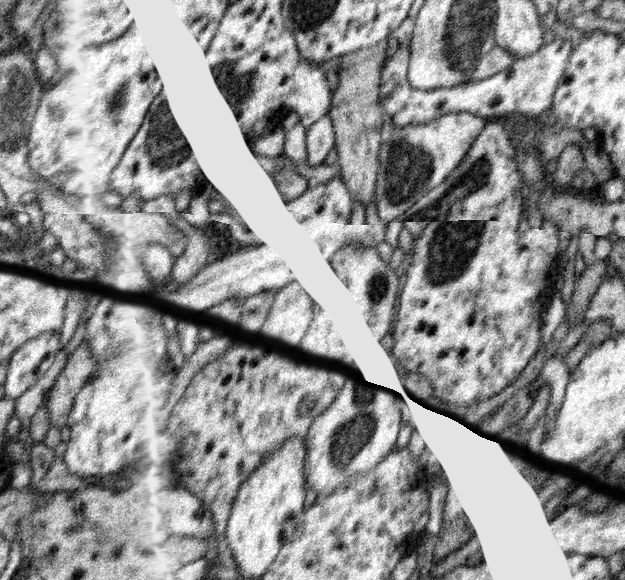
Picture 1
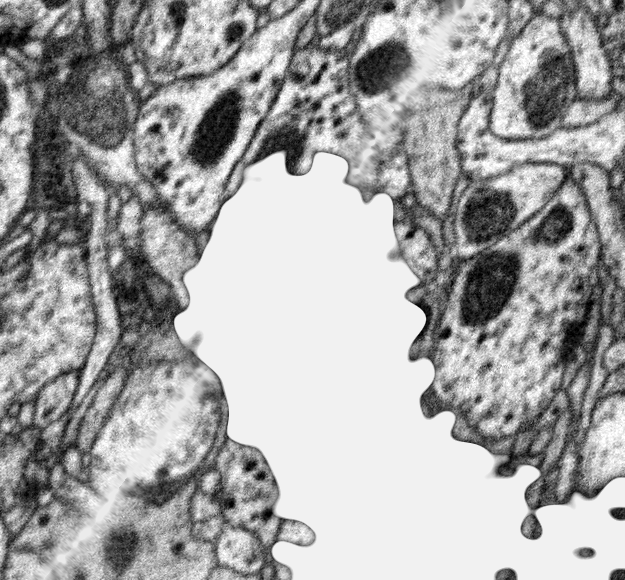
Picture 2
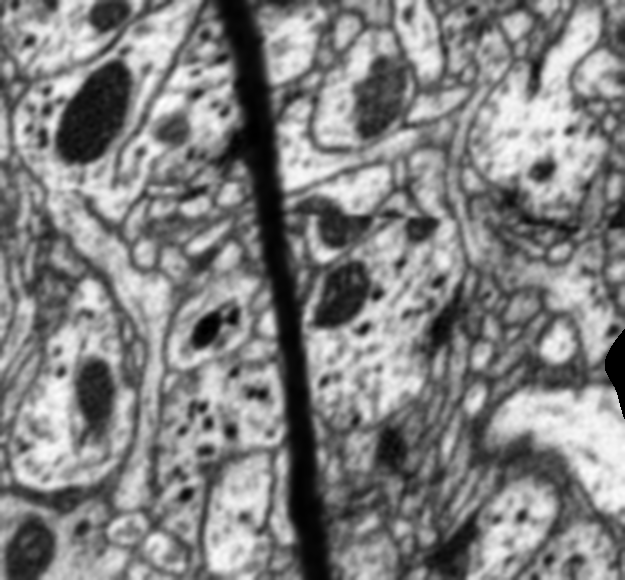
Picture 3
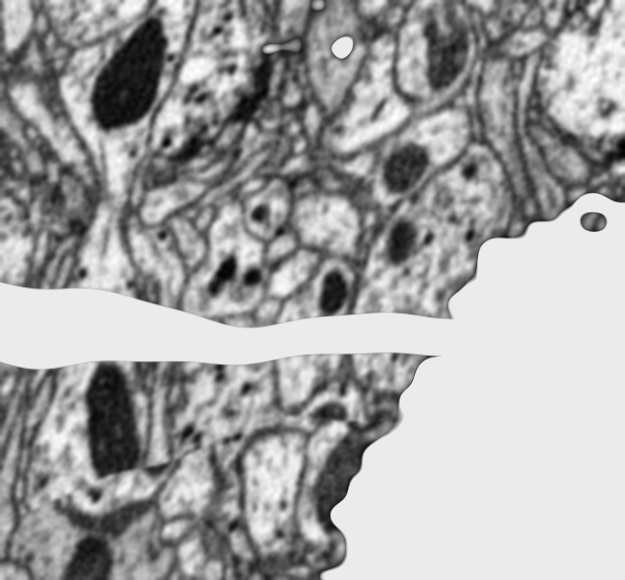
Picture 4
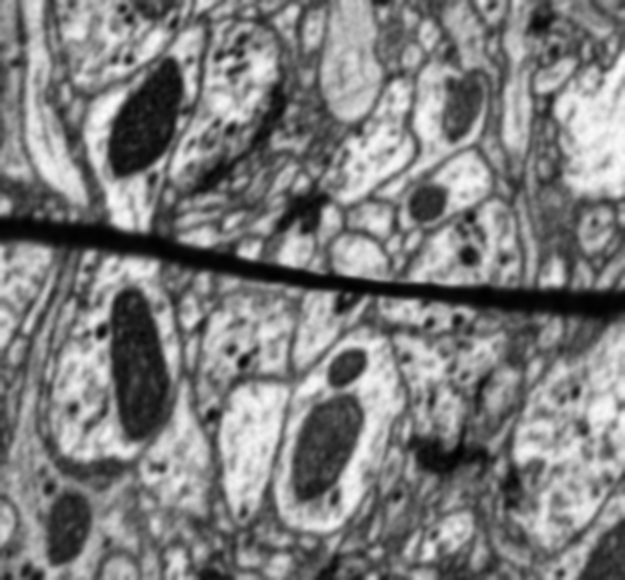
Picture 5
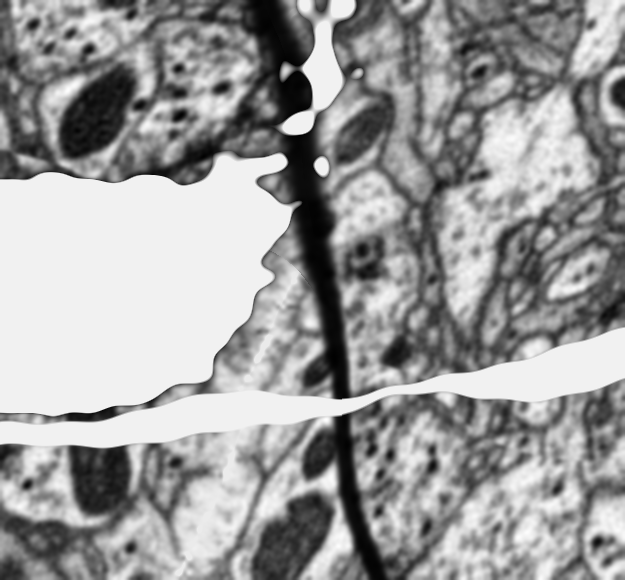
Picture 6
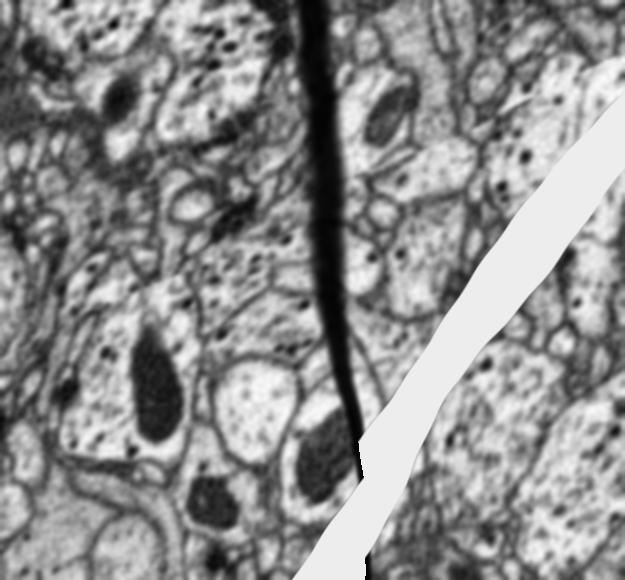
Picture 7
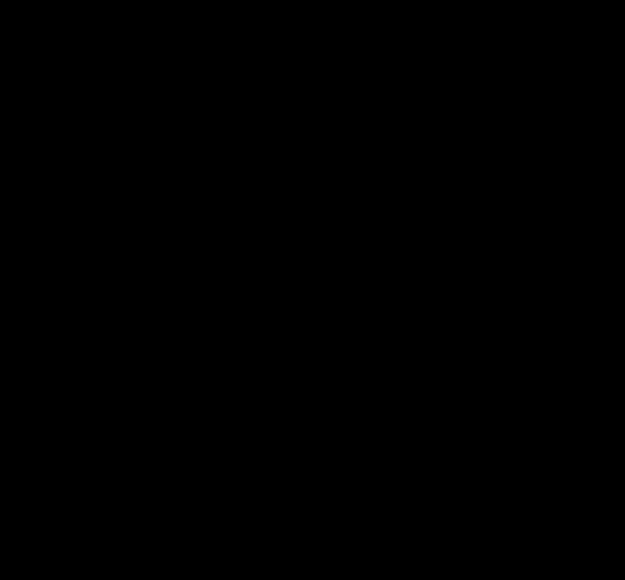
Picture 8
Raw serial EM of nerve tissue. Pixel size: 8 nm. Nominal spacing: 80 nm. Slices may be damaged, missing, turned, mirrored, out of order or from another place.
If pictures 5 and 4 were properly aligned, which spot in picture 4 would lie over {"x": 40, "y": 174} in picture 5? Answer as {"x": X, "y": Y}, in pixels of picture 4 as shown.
{"x": 23, "y": 121}

